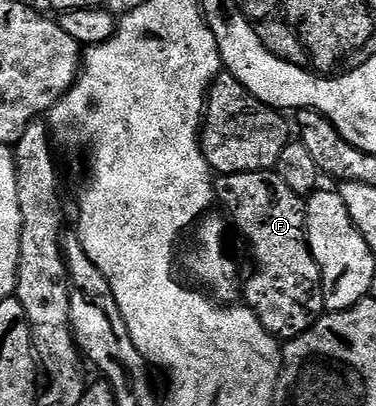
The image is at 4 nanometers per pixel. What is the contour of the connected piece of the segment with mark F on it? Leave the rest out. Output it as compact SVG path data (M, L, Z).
M275 170L220 175L214 181L214 186L218 203L223 203L222 211L229 217L234 231L236 228L251 243L251 252L255 255L256 276L251 276L248 280L246 277L245 280L246 307L254 312L261 326L265 326L267 333L276 340L280 342L295 340L308 332L325 312L323 275L307 244L307 209L304 197L294 193Z

